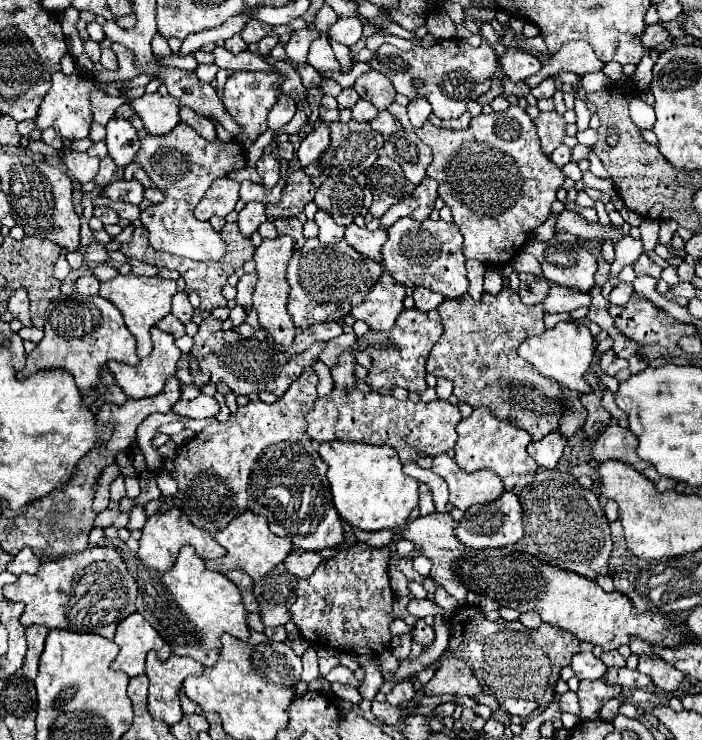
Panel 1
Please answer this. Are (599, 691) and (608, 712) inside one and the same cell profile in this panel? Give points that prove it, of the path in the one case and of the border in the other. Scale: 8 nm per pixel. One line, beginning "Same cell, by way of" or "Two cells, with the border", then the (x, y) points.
Two cells, with the border (599, 718), (599, 712), (605, 703), (616, 697), (621, 698)

